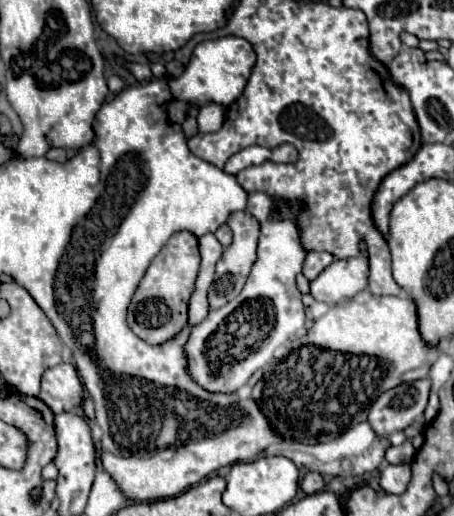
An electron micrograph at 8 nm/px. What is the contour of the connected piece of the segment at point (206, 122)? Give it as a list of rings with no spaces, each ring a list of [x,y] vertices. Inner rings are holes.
[[[203,105],[199,109],[199,117],[197,117],[197,123],[199,123],[199,131],[201,133],[213,133],[213,131],[219,131],[219,127],[223,125],[223,107],[221,105]]]

